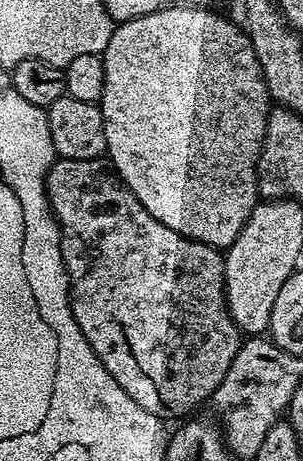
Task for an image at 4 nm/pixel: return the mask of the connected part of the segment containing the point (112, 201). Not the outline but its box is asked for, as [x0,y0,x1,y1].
[45,159,243,418]

